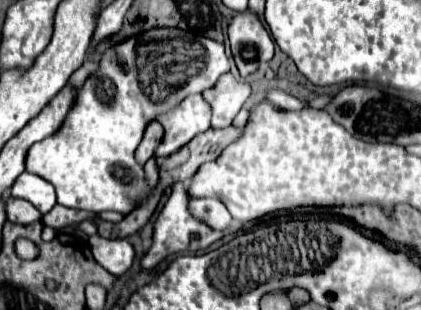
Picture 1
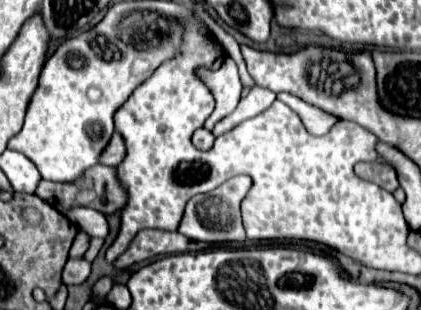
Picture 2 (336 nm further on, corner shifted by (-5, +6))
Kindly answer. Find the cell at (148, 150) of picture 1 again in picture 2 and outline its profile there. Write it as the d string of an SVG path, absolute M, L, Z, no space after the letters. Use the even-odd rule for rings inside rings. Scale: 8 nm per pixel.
M119 132L113 134L111 138L111 144L107 146L107 152L103 152L103 160L101 164L107 164L107 166L119 166L123 160L125 160L125 154L127 154L127 148L125 148L125 140Z

